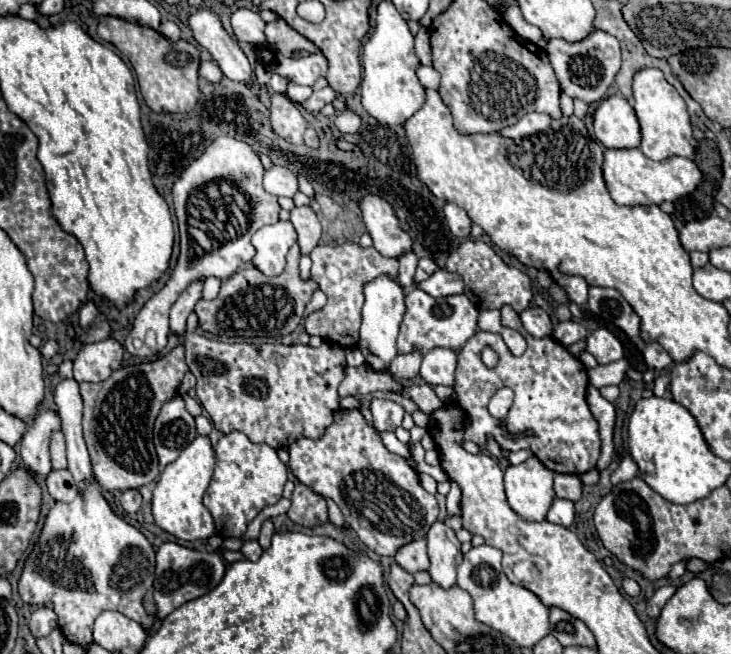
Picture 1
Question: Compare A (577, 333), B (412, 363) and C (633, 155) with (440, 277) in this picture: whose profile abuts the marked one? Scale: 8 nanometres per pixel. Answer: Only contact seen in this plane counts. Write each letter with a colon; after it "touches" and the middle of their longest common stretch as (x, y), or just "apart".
A: apart
B: apart
C: apart

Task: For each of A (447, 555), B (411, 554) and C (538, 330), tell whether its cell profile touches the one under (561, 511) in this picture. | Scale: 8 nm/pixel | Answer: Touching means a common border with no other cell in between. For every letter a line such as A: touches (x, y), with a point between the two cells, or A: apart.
A: apart
B: apart
C: apart

